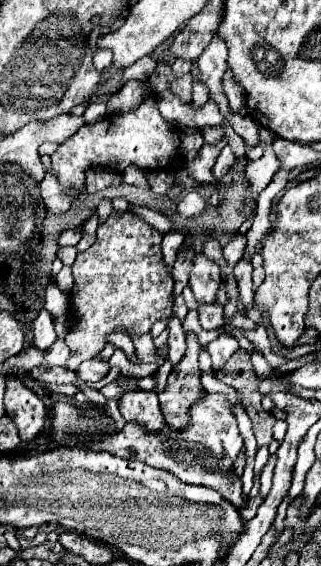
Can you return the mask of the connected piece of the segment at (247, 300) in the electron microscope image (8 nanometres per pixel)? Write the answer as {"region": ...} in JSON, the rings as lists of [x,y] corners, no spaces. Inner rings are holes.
{"region":[[[246,248],[240,262],[234,266],[234,278],[238,282],[240,300],[246,304],[246,310],[248,310],[254,302],[254,292],[252,292],[252,264],[250,264],[250,258],[246,258]]]}

